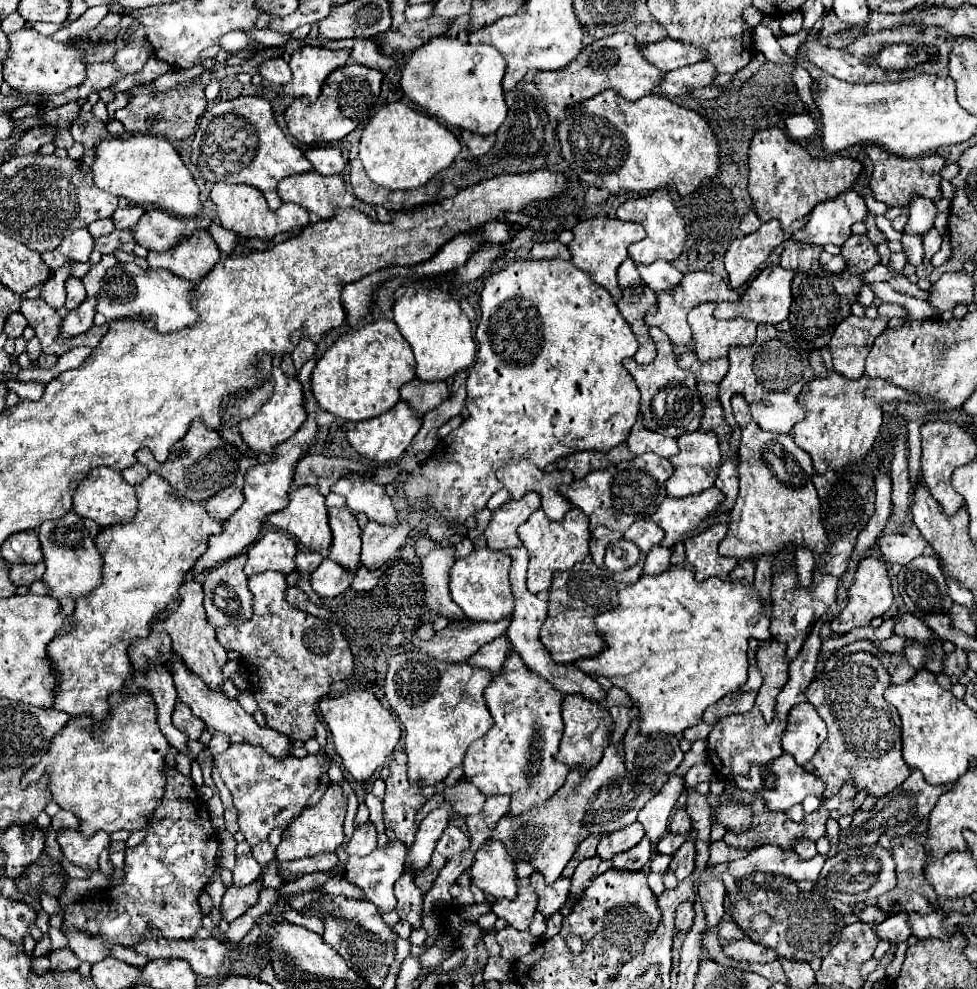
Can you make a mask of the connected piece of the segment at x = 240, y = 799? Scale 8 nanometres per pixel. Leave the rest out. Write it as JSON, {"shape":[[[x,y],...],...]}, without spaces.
{"shape":[[[247,742],[231,744],[227,752],[215,756],[215,762],[225,786],[233,794],[233,804],[239,812],[239,828],[249,846],[265,842],[269,832],[277,826],[287,828],[307,808],[311,794],[319,786],[319,776],[325,772],[317,756],[271,758],[263,748]]]}

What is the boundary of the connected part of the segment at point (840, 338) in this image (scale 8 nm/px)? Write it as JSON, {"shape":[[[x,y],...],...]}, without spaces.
{"shape":[[[847,316],[833,332],[829,350],[833,354],[833,370],[849,380],[863,376],[865,356],[871,340],[887,328],[887,318],[857,318]]]}

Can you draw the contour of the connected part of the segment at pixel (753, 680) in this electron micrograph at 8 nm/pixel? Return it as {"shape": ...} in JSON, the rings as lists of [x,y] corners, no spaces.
{"shape":[[[750,664],[748,668],[748,680],[739,688],[739,692],[751,692],[751,690],[759,690],[763,682],[763,677],[756,664]]]}

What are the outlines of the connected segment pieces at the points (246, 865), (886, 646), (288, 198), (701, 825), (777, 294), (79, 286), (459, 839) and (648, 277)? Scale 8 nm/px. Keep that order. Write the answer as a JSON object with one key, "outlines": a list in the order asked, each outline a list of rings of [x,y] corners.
{"outlines":[[[[241,854],[237,856],[235,868],[233,868],[233,884],[235,886],[247,886],[251,882],[255,882],[261,876],[261,866],[259,862],[253,858],[253,854]]],[[[891,636],[889,640],[883,640],[883,642],[877,642],[877,646],[885,652],[891,652],[891,654],[899,654],[903,648],[905,648],[905,640],[901,636]]],[[[303,172],[279,182],[279,196],[283,202],[293,202],[309,212],[315,212],[323,220],[335,216],[337,208],[349,208],[357,202],[347,192],[343,176],[323,176],[317,172]]],[[[691,792],[691,796],[687,798],[687,806],[689,806],[689,812],[691,812],[691,818],[693,818],[693,826],[697,830],[697,868],[693,872],[693,876],[697,872],[701,872],[705,866],[707,866],[707,858],[709,858],[709,830],[711,830],[711,806],[707,802],[707,796],[701,796],[701,794],[695,794]]],[[[769,266],[769,268],[761,270],[759,276],[755,280],[751,280],[745,294],[737,302],[723,302],[717,306],[715,318],[725,318],[725,320],[745,318],[745,320],[753,320],[759,324],[783,322],[789,316],[789,308],[791,308],[791,300],[793,300],[793,296],[791,296],[793,278],[795,278],[795,270],[787,270],[781,266]]],[[[67,278],[65,282],[67,286],[67,302],[65,302],[65,308],[67,310],[75,310],[79,304],[83,304],[83,300],[87,298],[87,292],[85,292],[85,286],[81,282],[81,278]]],[[[449,824],[445,828],[443,836],[439,838],[439,842],[435,846],[435,850],[439,854],[443,854],[447,860],[453,858],[453,856],[457,856],[457,854],[461,854],[461,852],[465,852],[467,848],[469,848],[469,838],[463,834],[461,828],[457,828],[453,824]]],[[[657,260],[649,266],[637,264],[637,270],[639,270],[643,282],[647,286],[651,286],[651,290],[655,290],[657,294],[663,292],[663,290],[673,288],[683,278],[683,274],[677,268],[673,268],[669,262],[663,262],[663,260]]]]}

